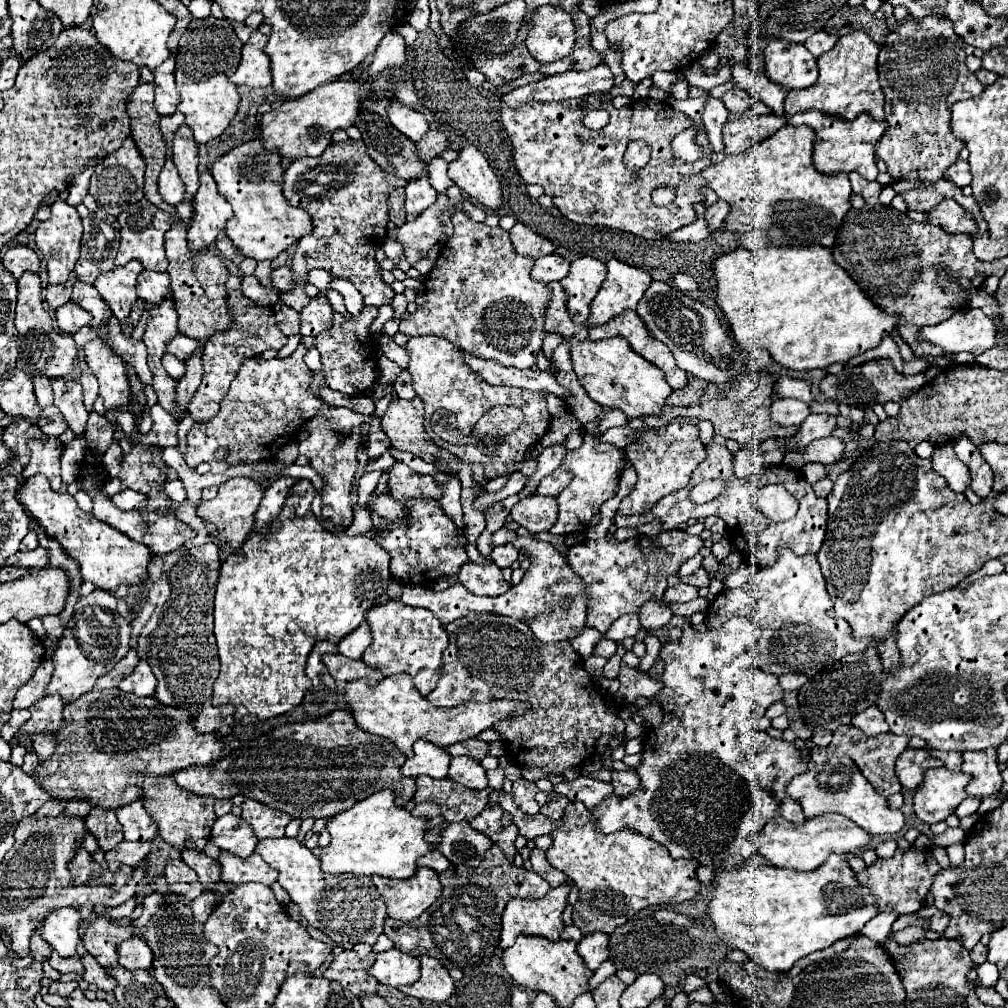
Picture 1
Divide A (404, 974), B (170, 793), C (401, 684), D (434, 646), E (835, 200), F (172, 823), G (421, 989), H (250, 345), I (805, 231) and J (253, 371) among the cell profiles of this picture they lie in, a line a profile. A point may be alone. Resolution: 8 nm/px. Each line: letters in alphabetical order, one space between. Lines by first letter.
A
B F
C
D
E I
G
H
J

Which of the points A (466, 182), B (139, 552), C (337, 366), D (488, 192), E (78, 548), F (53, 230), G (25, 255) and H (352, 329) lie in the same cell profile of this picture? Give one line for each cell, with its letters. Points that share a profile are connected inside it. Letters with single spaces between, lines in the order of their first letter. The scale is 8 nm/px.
A D
B E
C H
F
G

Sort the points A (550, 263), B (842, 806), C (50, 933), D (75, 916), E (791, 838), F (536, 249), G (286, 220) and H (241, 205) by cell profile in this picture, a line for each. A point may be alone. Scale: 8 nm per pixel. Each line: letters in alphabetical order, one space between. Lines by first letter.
A
B
C D
E
F
G H

